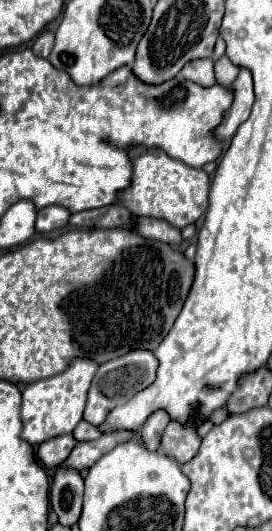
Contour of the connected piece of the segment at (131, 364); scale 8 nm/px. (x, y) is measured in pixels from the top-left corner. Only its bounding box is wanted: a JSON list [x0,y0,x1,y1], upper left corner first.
[84,349,158,427]

